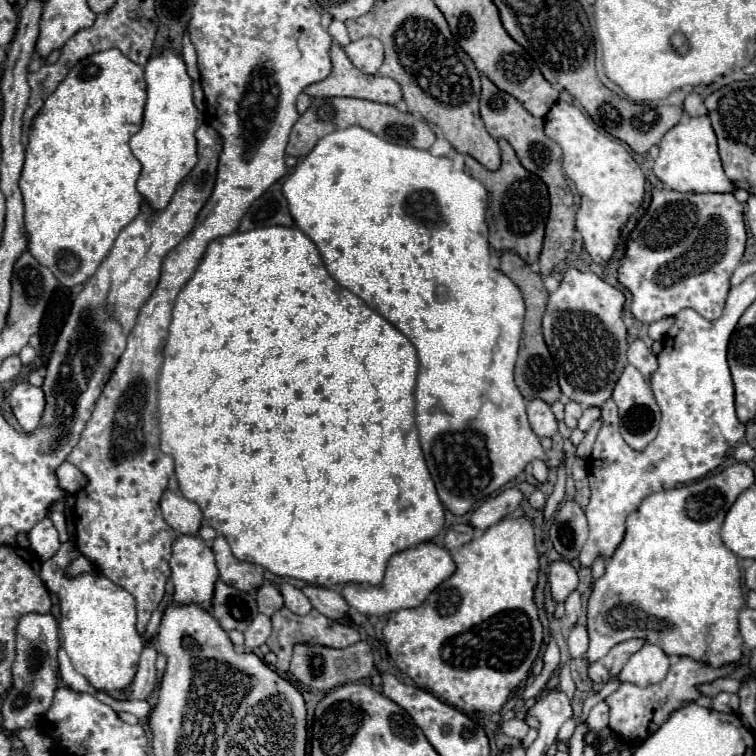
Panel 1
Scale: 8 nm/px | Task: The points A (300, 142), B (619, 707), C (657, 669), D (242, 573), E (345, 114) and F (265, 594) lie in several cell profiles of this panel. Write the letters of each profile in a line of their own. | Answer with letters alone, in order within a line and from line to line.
A E
B
C
D
F

